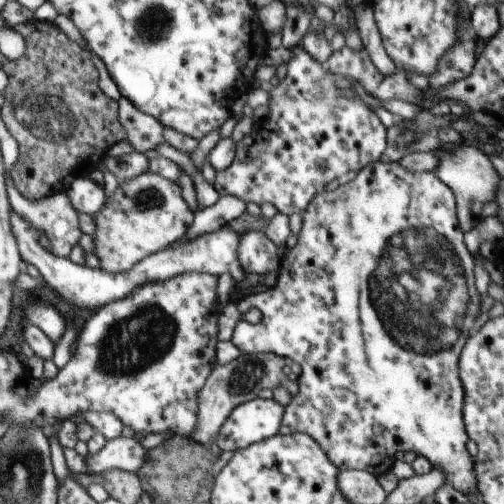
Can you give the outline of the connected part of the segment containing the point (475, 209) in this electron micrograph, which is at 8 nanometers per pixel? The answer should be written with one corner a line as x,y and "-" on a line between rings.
462,143
452,152
446,152
438,157
439,164
434,172
435,176
452,190
457,207
457,218
460,229
466,233
473,230
484,219
481,216
482,207
486,202
495,198
495,193
501,179
492,167
490,160
478,148
465,146

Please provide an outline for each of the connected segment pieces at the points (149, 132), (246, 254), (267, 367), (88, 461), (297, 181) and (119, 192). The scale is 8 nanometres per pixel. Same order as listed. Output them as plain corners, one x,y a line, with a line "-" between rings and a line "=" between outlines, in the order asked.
121,97
119,105
119,122
127,132
126,141
134,147
138,153
156,149
160,143
166,143
163,138
163,127
151,115
136,109
130,100
=
250,231
240,236
238,255
245,273
265,275
280,270
282,260
278,257
277,247
265,232
=
241,353
229,364
217,365
208,376
202,391
198,394
198,421
197,428
188,440
197,441
202,445
212,446
217,440
222,424
239,405
252,401
258,397
262,389
284,387
290,394
292,382
284,374
285,358
273,353
247,354
=
117,437
110,440
95,454
85,456
85,473
100,475
109,469
121,469
136,473
147,461
147,450
140,444
140,437
=
300,45
291,50
294,56
291,57
288,64
288,72
286,78
280,83
274,82
274,87
270,92
270,116
265,120
258,120
253,122
252,132
248,136
244,136
240,142
235,144
234,161
230,164
229,168
217,174
217,182
214,182
213,188
217,190
220,197
225,195
233,195
244,203
254,202
260,206
264,202
269,202
278,209
278,213
290,217
293,214
303,215
309,203
319,193
325,191
325,186
332,182
334,179
344,180
352,175
357,174
362,168
377,162
386,149
387,129
384,124
379,120
378,116
366,106
366,104
358,100
349,100
341,96
340,84
337,84
338,78
332,75
324,65
316,63
314,58
311,58
=
145,171
120,183
104,207
93,215
94,255
108,273
126,271
141,259
180,241
192,225
195,212
189,208
180,186
157,173

